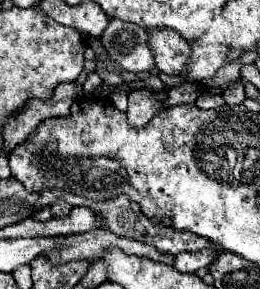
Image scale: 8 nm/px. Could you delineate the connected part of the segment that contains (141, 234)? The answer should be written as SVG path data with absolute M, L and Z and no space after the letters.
M43 190L41 192L41 198L39 198L39 204L35 208L43 208L43 206L51 206L57 198L63 198L63 200L69 200L71 206L87 206L91 208L93 212L97 212L103 222L105 222L105 228L115 232L117 236L125 236L125 238L133 238L133 240L139 240L139 242L145 242L145 244L151 244L155 246L159 252L165 252L165 254L179 254L179 252L199 252L207 246L213 246L219 254L225 252L223 248L219 248L219 244L213 244L211 240L207 238L201 238L201 236L195 236L191 232L179 232L171 226L165 226L165 224L159 224L159 222L153 222L149 218L143 216L141 208L127 200L127 198L115 198L115 200L105 200L105 202L93 202L93 200L87 200L83 196L75 196L75 194L69 194L69 192L61 192L61 190Z

